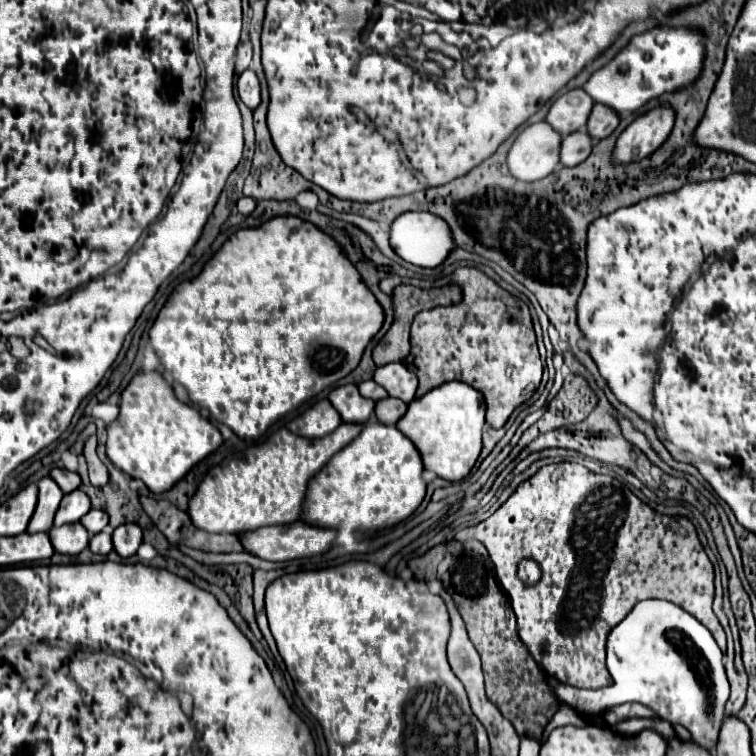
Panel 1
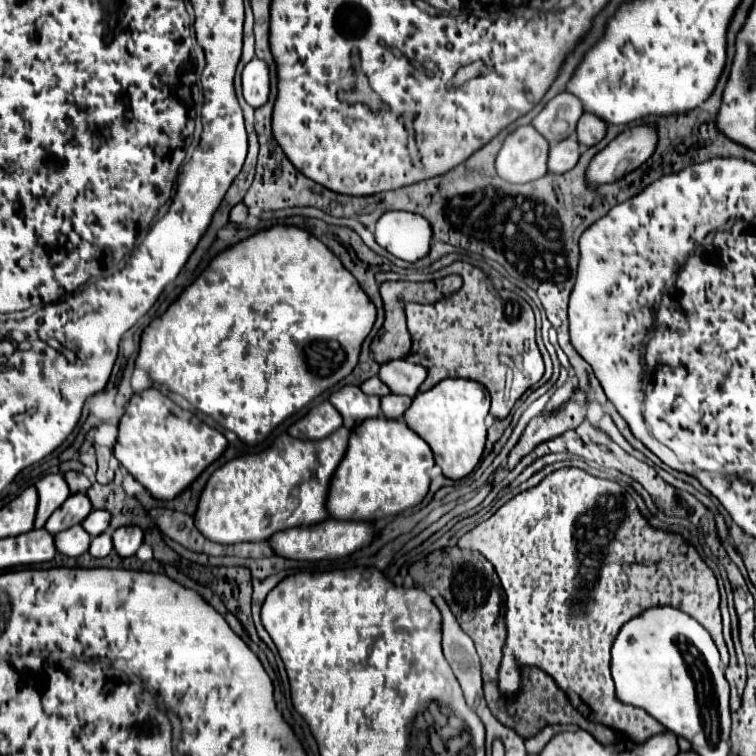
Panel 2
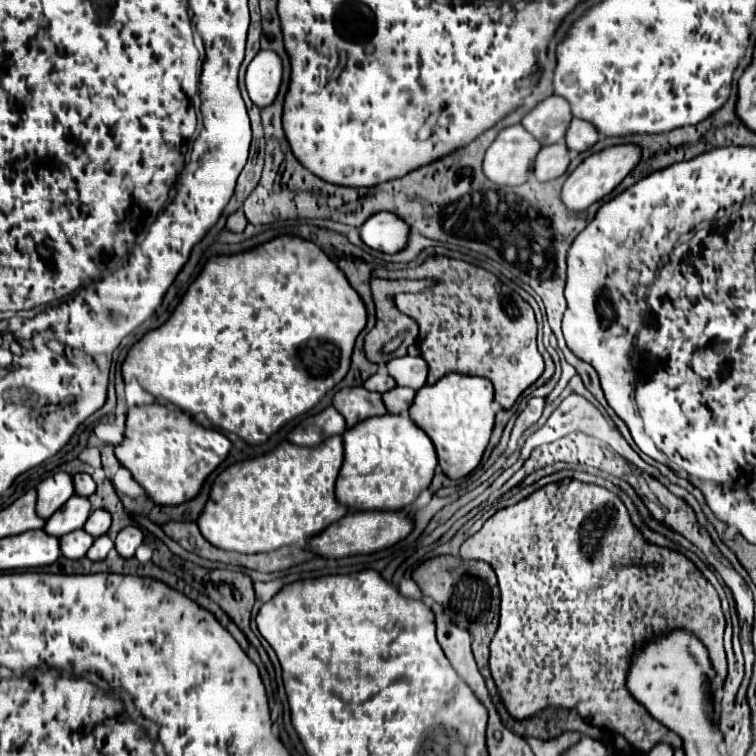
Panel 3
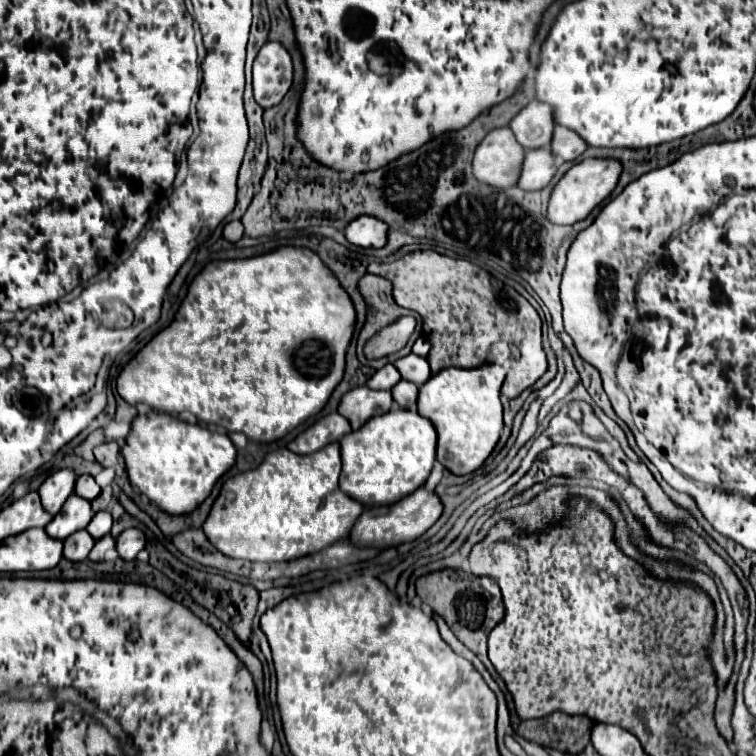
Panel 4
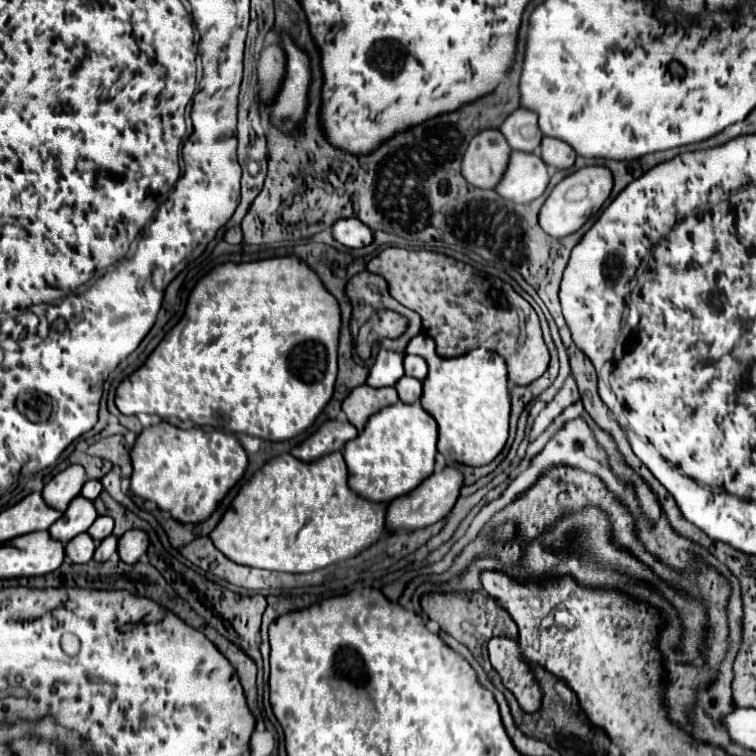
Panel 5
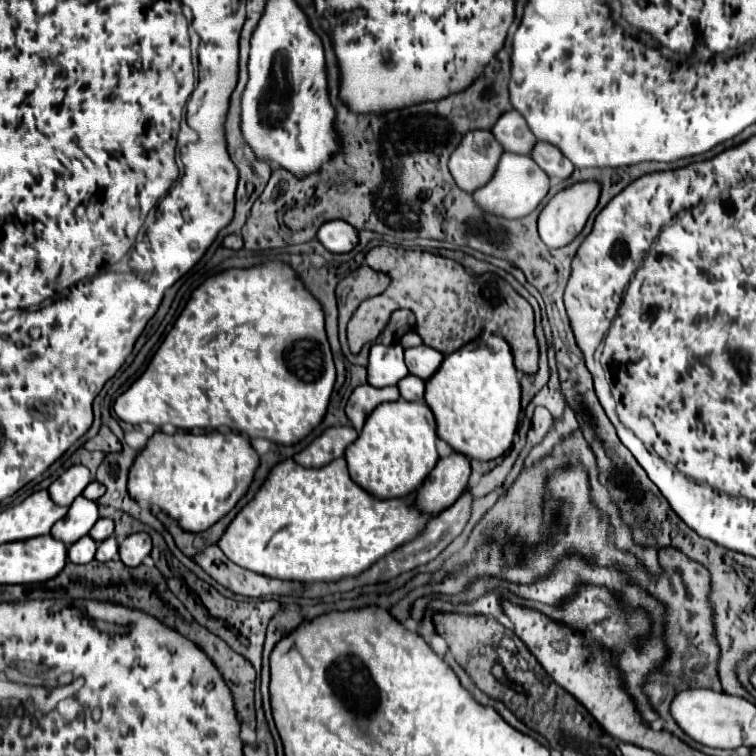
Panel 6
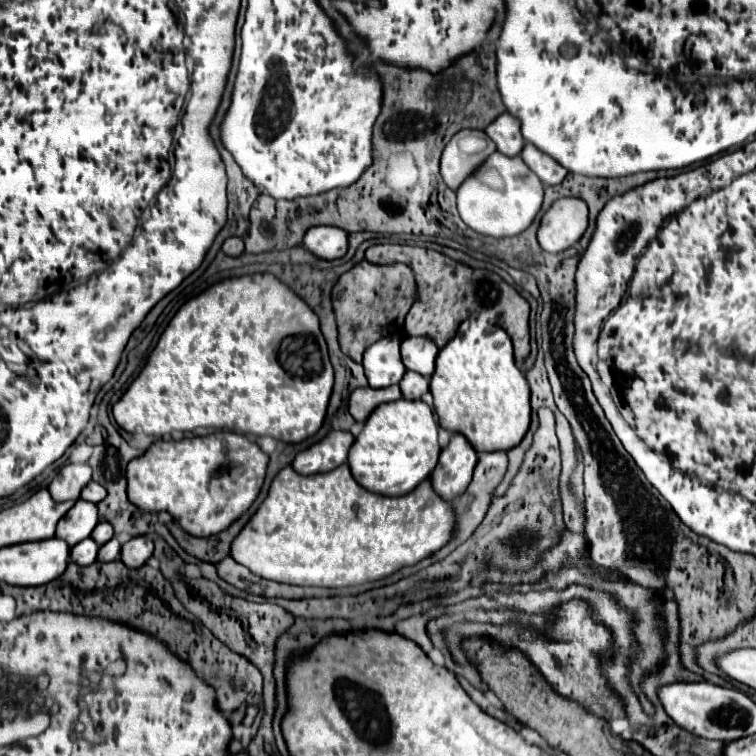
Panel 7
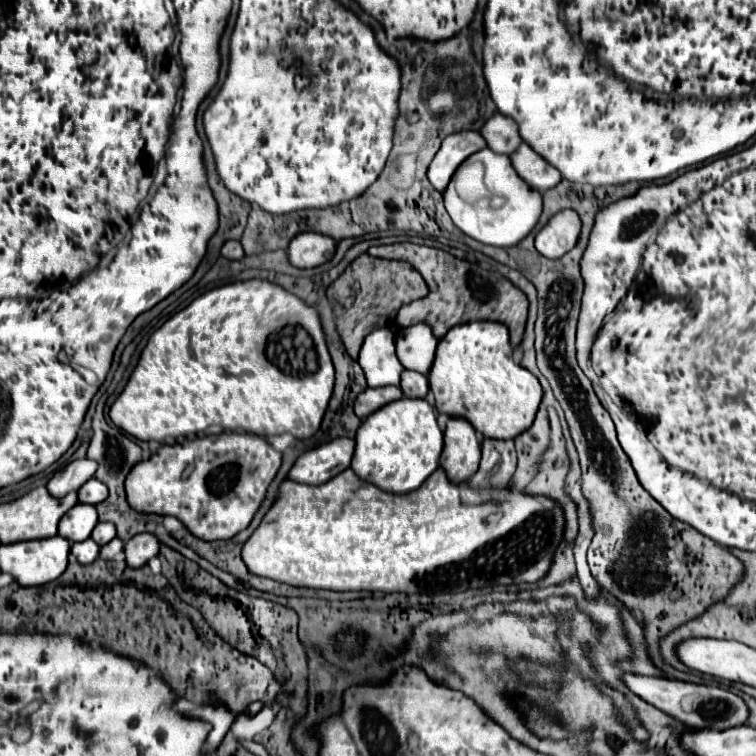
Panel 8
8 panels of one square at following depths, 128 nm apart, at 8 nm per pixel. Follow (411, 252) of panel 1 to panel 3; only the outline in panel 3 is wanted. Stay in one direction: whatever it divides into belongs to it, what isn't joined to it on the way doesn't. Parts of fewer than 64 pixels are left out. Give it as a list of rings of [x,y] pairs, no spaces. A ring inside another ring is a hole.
[[[378,212],[362,224],[360,238],[372,250],[394,254],[406,246],[408,226],[392,212]]]

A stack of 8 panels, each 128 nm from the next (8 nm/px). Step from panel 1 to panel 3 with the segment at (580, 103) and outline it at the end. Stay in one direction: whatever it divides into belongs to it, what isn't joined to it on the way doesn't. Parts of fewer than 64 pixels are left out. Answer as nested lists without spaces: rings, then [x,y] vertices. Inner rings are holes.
[[[548,96],[546,100],[538,102],[524,118],[522,118],[522,126],[540,142],[540,144],[558,144],[564,140],[564,134],[566,134],[566,128],[568,128],[568,122],[572,120],[572,116],[568,118],[568,102],[564,102],[564,98],[560,96]]]

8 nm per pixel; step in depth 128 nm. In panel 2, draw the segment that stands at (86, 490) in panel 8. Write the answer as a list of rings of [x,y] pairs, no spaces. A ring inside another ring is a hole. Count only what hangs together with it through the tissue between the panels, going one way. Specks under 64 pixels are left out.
[[[66,472],[66,482],[68,482],[72,494],[86,492],[92,486],[92,482],[82,472]]]

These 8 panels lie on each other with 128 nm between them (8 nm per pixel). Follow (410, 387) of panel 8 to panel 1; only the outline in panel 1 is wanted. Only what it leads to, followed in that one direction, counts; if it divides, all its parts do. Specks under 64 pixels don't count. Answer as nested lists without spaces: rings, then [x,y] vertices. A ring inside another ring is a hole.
[[[384,398],[384,400],[378,400],[376,402],[376,418],[382,422],[382,424],[396,424],[404,412],[408,410],[408,404],[402,402],[400,398]]]

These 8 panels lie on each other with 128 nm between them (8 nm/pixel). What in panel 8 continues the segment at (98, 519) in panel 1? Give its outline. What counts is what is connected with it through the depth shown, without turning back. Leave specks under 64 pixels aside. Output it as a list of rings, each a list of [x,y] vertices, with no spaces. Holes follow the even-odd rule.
[[[98,522],[96,528],[92,530],[90,538],[94,538],[98,542],[98,546],[108,544],[112,538],[116,538],[116,526],[112,522]]]

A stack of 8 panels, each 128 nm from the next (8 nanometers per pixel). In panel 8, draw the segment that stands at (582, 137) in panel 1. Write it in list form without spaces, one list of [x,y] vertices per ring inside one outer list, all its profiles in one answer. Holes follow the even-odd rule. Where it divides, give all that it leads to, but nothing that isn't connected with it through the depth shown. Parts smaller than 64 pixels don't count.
[[[484,148],[458,167],[444,190],[444,206],[452,222],[466,236],[482,244],[508,248],[524,240],[536,226],[542,214],[542,194],[532,190],[516,170],[512,170],[506,154],[496,154],[490,148]]]

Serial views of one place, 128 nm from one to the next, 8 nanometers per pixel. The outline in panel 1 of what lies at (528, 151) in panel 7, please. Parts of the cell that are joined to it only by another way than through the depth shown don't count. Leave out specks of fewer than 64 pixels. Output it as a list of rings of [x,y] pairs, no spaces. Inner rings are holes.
[[[596,106],[592,108],[590,116],[588,116],[588,136],[598,142],[606,136],[610,136],[618,126],[618,114],[614,110],[608,110],[608,106]]]

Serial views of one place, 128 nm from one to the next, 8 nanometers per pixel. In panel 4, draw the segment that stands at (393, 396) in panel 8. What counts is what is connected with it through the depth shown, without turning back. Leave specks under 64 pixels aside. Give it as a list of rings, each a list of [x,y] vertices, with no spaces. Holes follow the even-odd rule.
[[[360,386],[344,394],[338,412],[352,424],[352,430],[360,430],[372,416],[388,412],[392,402],[390,392],[376,392],[368,386]]]

